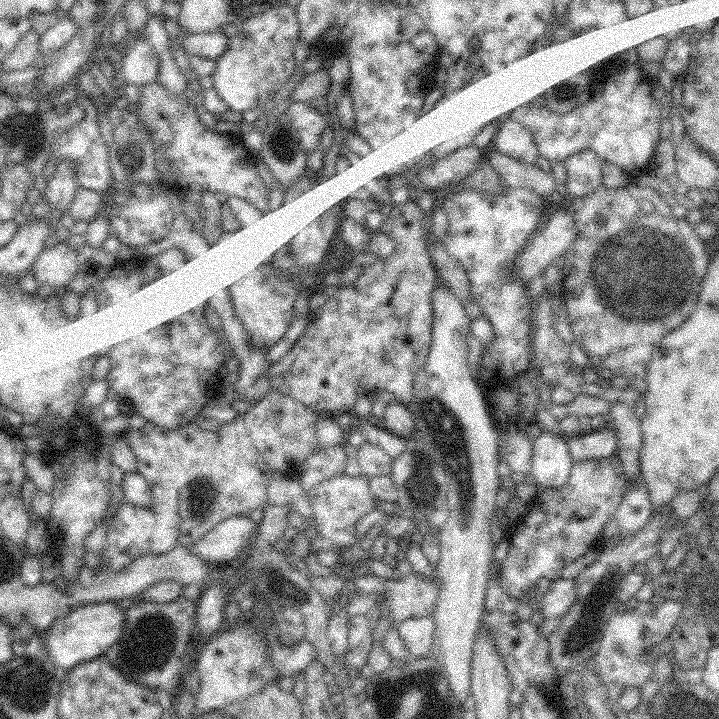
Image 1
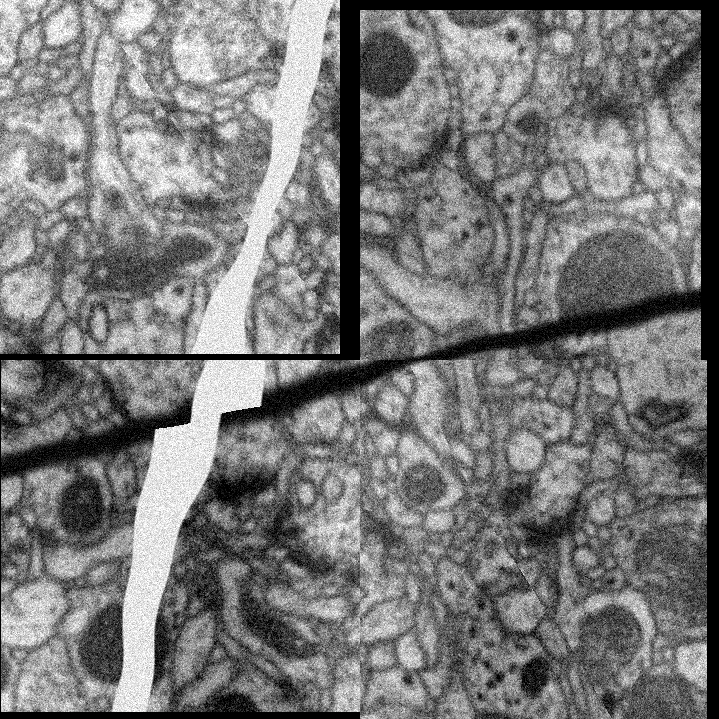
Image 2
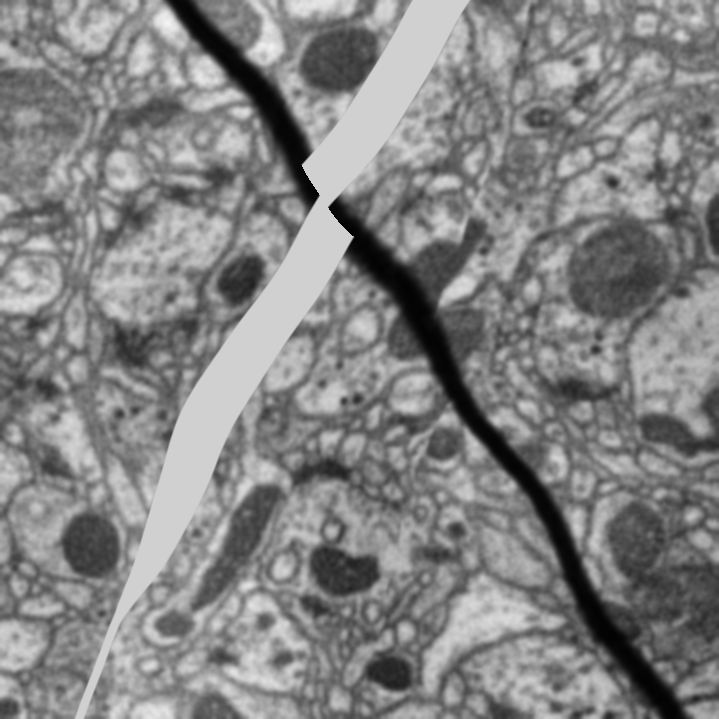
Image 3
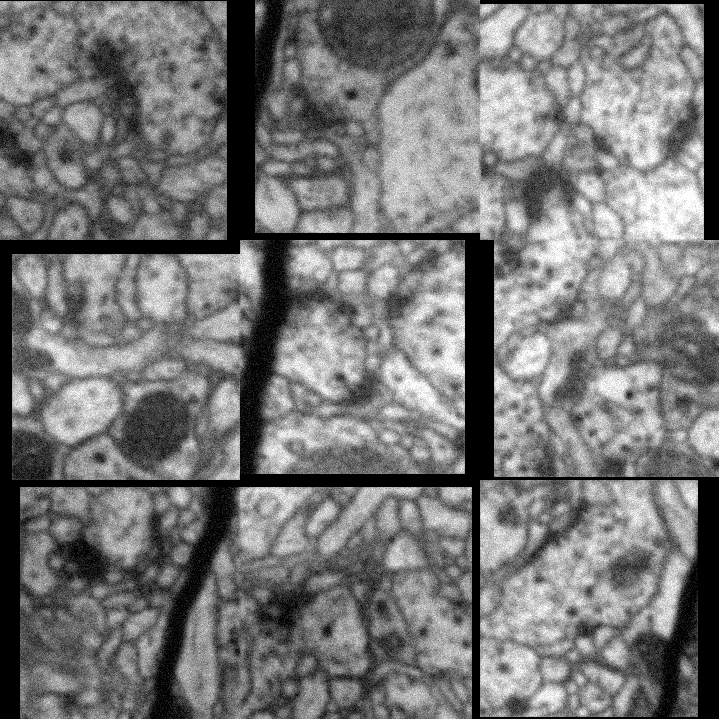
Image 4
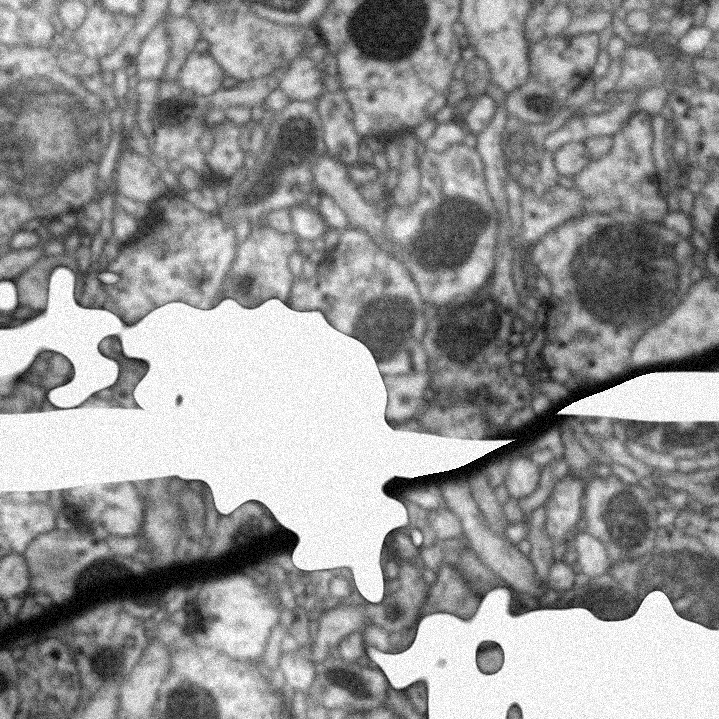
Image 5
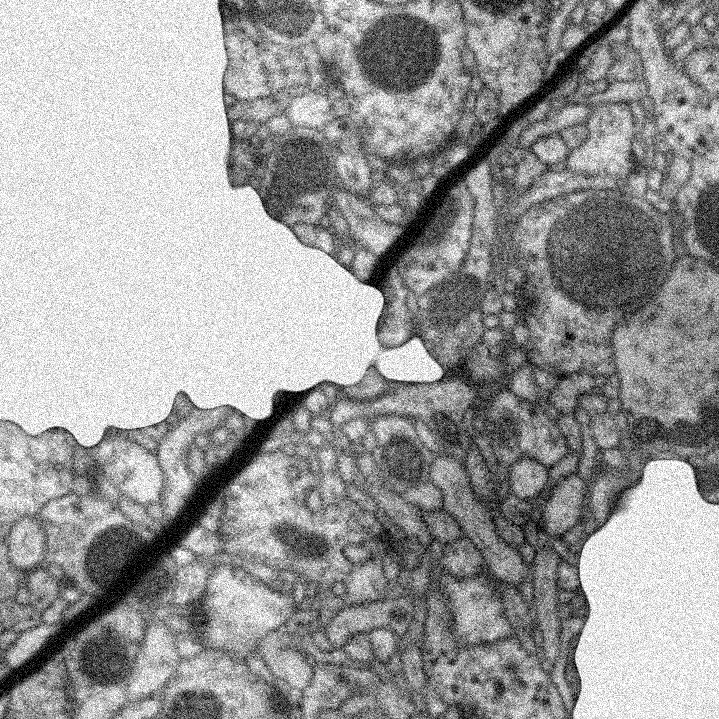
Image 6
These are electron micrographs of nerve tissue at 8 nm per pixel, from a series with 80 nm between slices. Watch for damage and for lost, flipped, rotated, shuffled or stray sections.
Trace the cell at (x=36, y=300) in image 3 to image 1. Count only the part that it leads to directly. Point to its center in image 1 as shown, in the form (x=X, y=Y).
(x=58, y=265)

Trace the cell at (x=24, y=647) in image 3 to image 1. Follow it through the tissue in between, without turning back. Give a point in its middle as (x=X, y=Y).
(x=90, y=631)

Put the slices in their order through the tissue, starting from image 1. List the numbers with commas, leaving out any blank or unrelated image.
1, 4, 2, 6, 5, 3

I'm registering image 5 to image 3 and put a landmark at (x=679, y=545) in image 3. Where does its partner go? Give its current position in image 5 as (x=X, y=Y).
(x=669, y=533)

